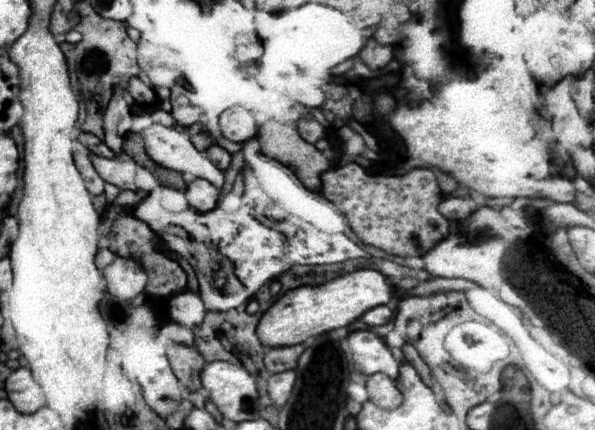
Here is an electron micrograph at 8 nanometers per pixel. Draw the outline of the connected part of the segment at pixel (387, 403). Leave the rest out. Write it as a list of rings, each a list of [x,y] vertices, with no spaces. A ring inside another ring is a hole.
[[[380,372],[368,376],[366,390],[368,390],[368,398],[380,408],[396,408],[402,400],[402,394],[396,388],[396,382]]]

